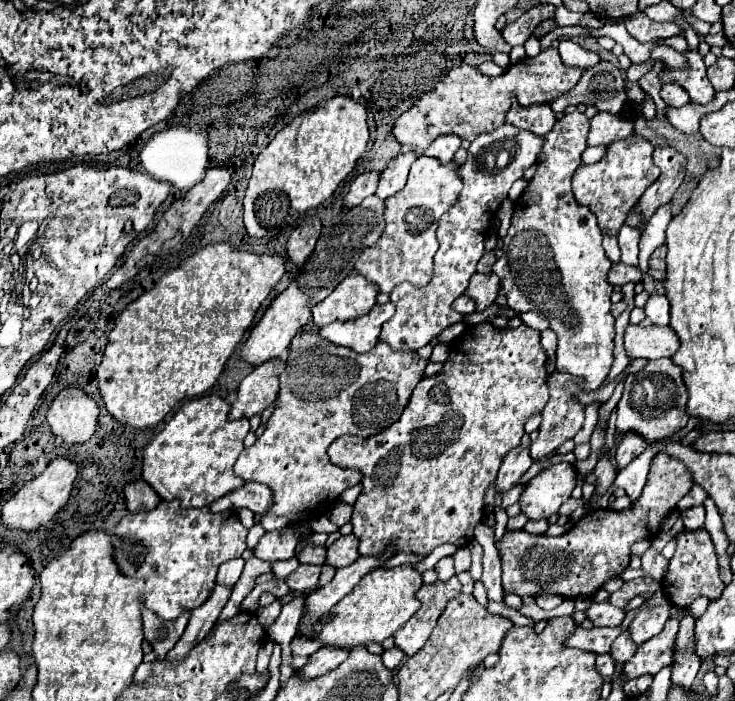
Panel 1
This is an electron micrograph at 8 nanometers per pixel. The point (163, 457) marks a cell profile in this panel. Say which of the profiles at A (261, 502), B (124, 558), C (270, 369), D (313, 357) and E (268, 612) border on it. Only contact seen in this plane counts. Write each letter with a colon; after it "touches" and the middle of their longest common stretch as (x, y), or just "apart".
A: touches (226, 493)
B: touches (182, 506)
C: touches (234, 419)
D: touches (234, 463)
E: apart

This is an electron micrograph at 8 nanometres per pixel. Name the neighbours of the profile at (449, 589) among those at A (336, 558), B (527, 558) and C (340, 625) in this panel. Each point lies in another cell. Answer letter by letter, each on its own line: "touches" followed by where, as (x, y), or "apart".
A: apart
B: apart
C: touches (415, 612)

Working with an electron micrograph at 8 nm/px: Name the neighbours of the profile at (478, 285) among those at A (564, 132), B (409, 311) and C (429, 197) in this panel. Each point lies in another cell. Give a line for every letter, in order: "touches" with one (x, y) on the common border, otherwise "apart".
A: touches (499, 279)
B: touches (469, 281)
C: apart

